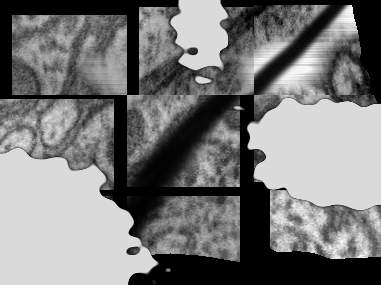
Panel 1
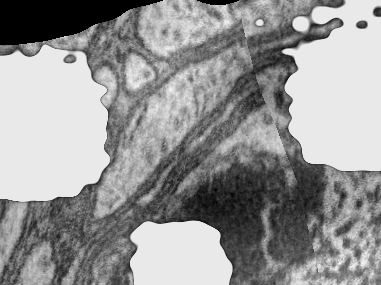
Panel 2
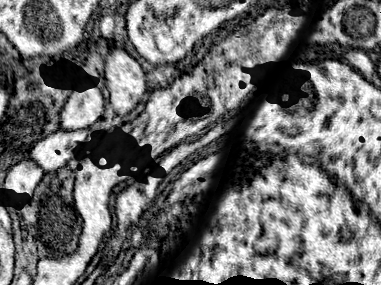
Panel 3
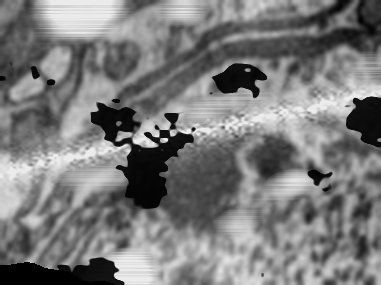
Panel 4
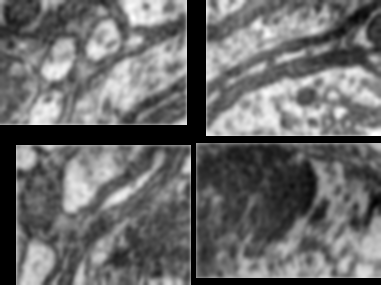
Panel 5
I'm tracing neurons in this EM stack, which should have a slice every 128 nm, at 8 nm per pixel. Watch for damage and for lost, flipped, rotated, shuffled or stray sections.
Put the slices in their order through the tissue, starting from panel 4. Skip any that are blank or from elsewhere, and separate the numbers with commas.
4, 2, 5, 3, 1

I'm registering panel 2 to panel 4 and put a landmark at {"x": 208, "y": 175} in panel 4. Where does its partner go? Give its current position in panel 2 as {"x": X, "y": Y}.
{"x": 241, "y": 232}

